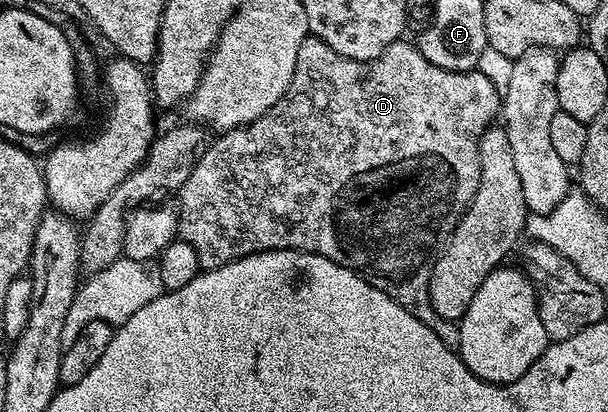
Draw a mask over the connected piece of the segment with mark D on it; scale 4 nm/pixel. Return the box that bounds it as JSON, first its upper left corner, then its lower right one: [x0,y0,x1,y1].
[178,35,502,350]

